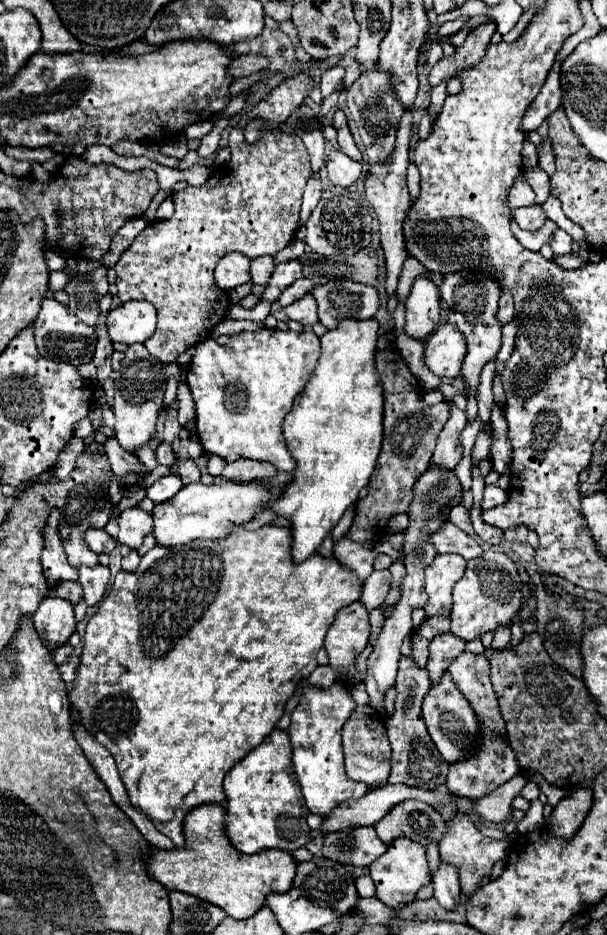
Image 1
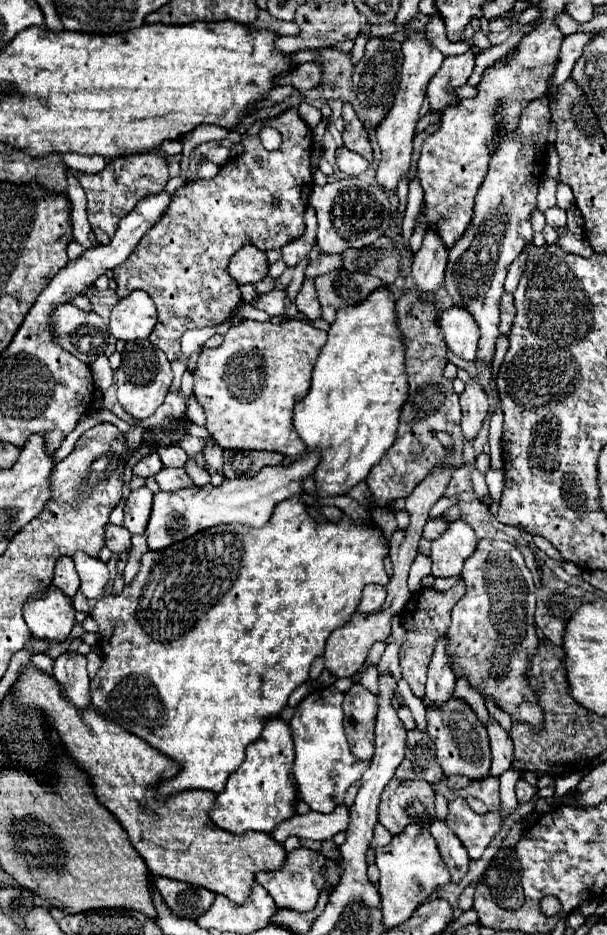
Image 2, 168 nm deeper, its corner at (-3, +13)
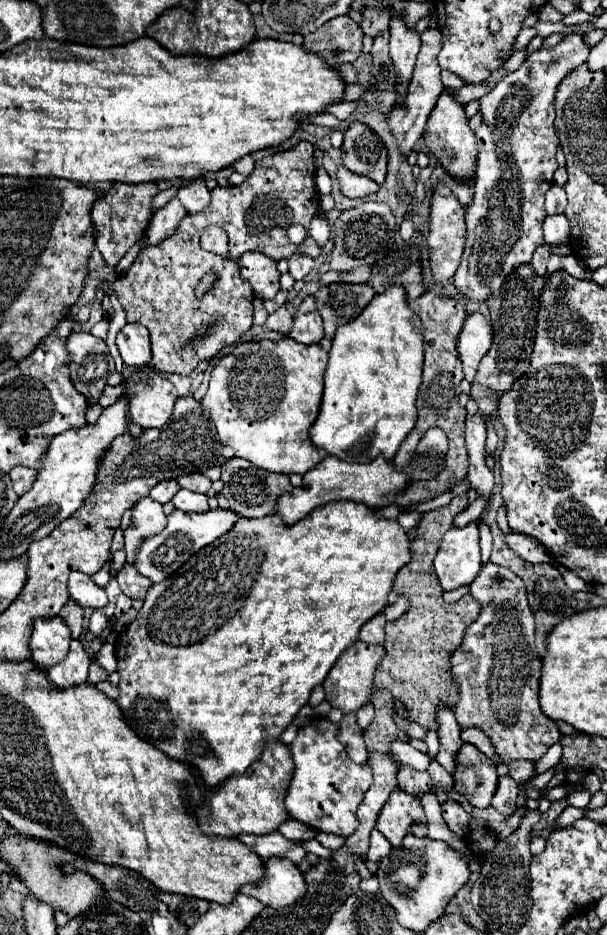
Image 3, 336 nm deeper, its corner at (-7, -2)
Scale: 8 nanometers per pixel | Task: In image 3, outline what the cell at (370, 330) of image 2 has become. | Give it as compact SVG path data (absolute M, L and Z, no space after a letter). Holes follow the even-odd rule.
M389 287L385 293L375 295L357 319L339 327L333 339L333 347L329 351L329 365L325 371L325 389L319 417L309 429L309 437L315 447L325 449L329 455L335 455L349 463L355 459L373 459L377 455L383 455L387 461L395 457L399 445L411 433L417 421L415 399L421 385L423 367L421 331L421 319L407 305L403 287Z

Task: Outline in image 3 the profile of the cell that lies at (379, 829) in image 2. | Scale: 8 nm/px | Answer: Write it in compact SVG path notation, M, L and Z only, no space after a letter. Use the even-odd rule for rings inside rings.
M373 829L371 831L371 845L369 845L369 851L367 851L367 859L377 863L383 857L387 857L389 853L391 853L391 843L385 839L385 835L381 835L377 829Z

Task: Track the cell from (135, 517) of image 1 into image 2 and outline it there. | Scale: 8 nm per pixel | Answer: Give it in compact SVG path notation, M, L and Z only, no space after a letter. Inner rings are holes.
M147 486L133 490L125 502L123 528L127 528L131 534L143 534L151 516L151 502L153 492Z

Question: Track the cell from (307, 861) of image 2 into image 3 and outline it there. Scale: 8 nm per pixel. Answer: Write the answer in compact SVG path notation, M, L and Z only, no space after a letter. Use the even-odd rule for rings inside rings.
M269 859L265 877L255 885L243 885L241 893L259 899L261 903L283 909L305 895L303 871L289 859Z

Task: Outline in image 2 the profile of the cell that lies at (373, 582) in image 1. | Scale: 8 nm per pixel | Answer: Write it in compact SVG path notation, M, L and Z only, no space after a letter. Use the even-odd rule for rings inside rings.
M371 584L363 590L363 598L361 598L361 604L359 604L359 612L361 614L371 614L371 612L377 612L377 608L383 604L385 600L385 588L379 586L379 584Z

